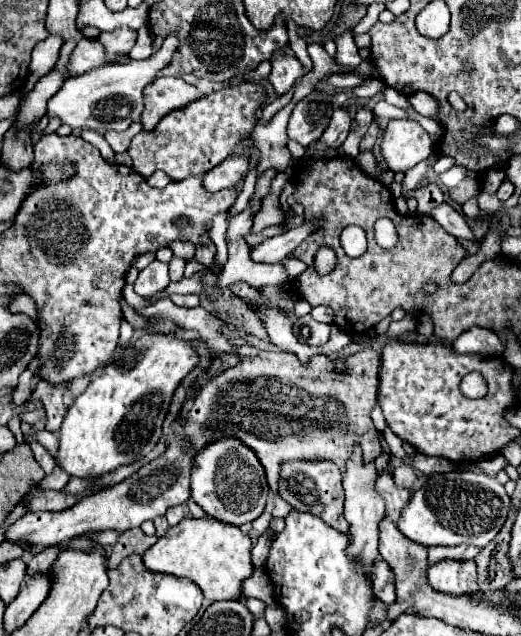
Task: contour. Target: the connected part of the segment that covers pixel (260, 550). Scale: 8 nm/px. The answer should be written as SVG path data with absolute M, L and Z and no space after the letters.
M267 529L267 531L259 537L257 545L253 547L253 565L255 565L255 567L263 567L263 565L265 565L265 559L267 559L267 555L269 555L269 545L271 545L273 537L275 537L275 531Z

